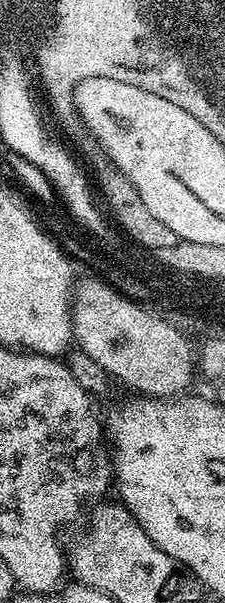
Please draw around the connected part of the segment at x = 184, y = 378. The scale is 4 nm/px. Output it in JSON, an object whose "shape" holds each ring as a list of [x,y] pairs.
{"shape":[[[93,277],[94,279],[86,279],[82,284],[79,282],[72,291],[72,339],[76,344],[76,347],[83,350],[88,356],[92,357],[96,364],[100,365],[100,368],[104,369],[111,380],[116,381],[119,379],[126,387],[132,387],[134,392],[139,396],[149,397],[152,399],[173,399],[183,393],[191,390],[192,384],[196,379],[196,351],[193,347],[190,348],[190,343],[169,323],[166,319],[161,319],[158,315],[153,315],[150,311],[145,311],[141,302],[135,301],[126,294],[123,294],[114,286],[111,286],[109,282],[103,281],[101,278]]]}

